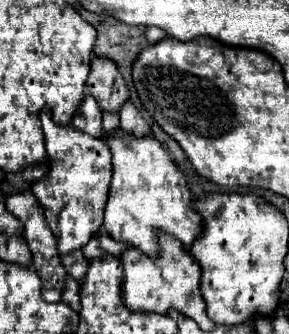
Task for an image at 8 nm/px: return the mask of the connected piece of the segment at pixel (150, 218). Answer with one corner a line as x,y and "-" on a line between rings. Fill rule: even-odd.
122,128
102,134
112,152
112,184
104,212
104,230
114,238
136,246
148,256
158,254
156,230
178,238
186,248
200,234
200,216
192,206
192,196
184,174
176,168
168,152
154,136
130,136

